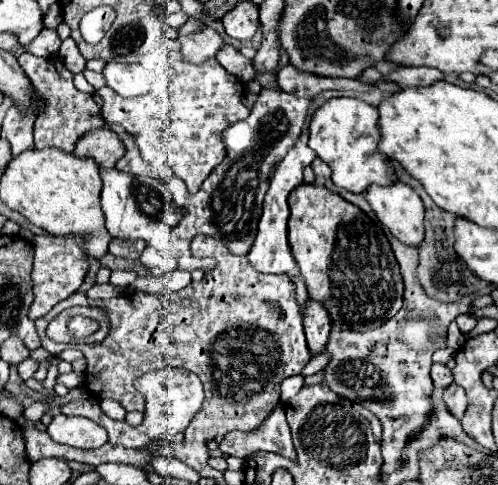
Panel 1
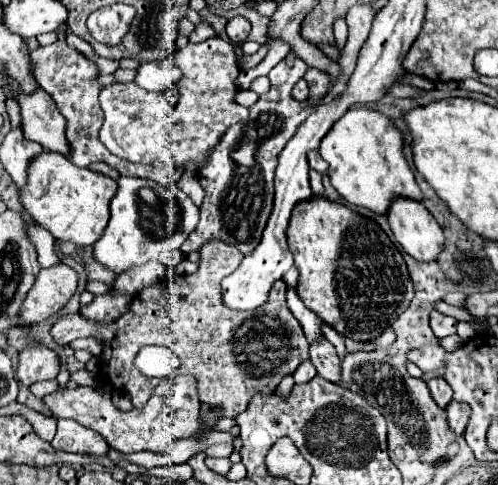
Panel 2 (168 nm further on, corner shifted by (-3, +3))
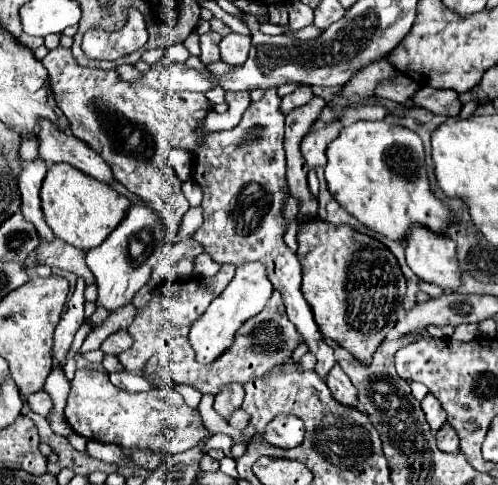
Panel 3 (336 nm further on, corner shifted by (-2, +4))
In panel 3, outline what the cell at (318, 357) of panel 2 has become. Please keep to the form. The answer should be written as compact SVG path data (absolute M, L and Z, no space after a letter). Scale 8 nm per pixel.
M336 364L332 370L330 370L330 376L326 380L326 386L330 388L334 400L342 406L354 406L358 408L358 400L356 400L356 388L352 386L350 378L342 372L342 368Z

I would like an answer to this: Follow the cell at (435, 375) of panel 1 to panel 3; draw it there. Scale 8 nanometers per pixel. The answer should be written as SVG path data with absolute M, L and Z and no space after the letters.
M428 394L428 396L422 400L422 410L424 410L424 414L426 414L426 422L430 424L432 432L436 434L436 432L442 428L442 424L446 422L446 412L444 412L444 408L440 406L440 402L438 402L432 394Z

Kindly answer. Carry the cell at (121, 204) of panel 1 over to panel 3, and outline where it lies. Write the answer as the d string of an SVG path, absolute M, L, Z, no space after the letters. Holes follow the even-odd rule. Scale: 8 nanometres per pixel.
M144 202L142 204L132 204L128 208L126 218L120 222L120 226L96 248L88 250L86 254L86 264L90 272L96 278L96 288L98 288L98 298L96 306L106 308L110 314L120 310L122 306L130 304L134 294L150 280L152 268L158 262L158 250L164 246L166 236L162 228L162 220L158 218L156 212L152 212ZM150 232L152 242L146 244L140 234Z

